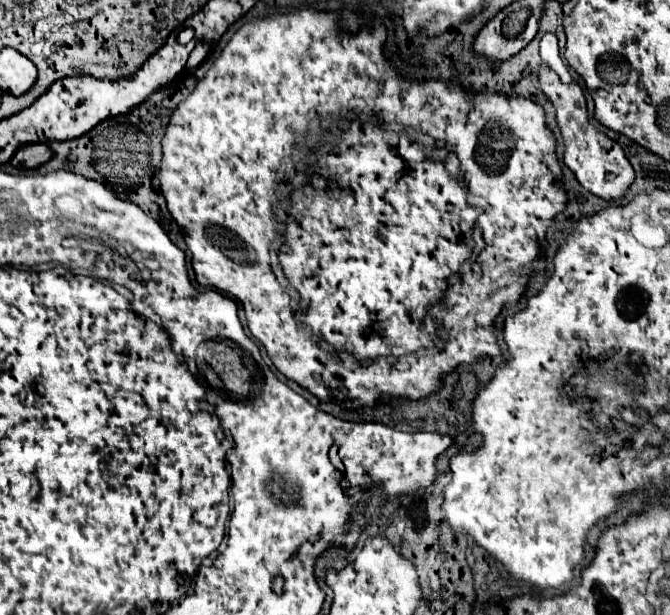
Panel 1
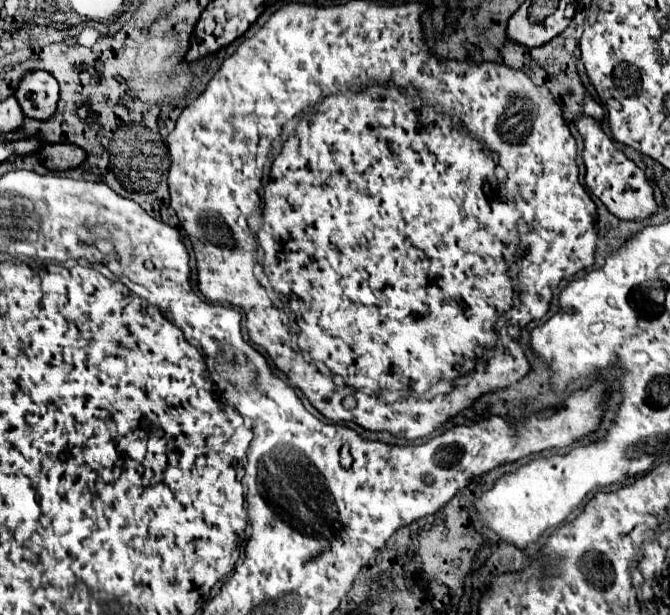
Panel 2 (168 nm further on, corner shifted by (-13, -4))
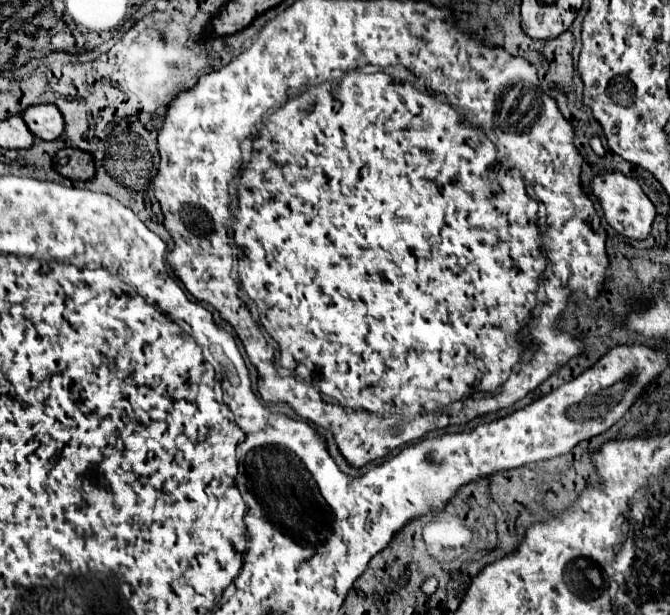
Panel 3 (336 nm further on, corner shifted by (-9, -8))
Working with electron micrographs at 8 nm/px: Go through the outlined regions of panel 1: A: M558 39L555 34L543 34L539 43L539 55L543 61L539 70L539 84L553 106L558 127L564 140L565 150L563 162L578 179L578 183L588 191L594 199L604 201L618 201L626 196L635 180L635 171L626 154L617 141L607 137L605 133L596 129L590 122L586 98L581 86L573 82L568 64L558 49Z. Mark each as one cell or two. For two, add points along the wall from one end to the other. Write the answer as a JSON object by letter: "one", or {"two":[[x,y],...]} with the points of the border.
{"A":{"two":[[543,64],[546,63],[566,83],[572,82]]}}

